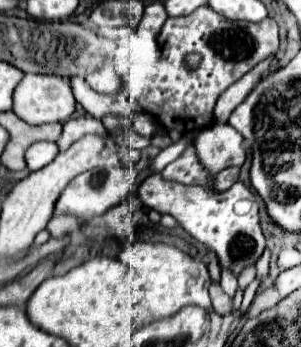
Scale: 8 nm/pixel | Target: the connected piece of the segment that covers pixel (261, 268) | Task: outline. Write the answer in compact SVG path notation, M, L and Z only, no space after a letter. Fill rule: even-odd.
M266 249L264 255L260 257L260 261L256 263L256 279L266 279L268 277L268 263L270 263L270 251Z

